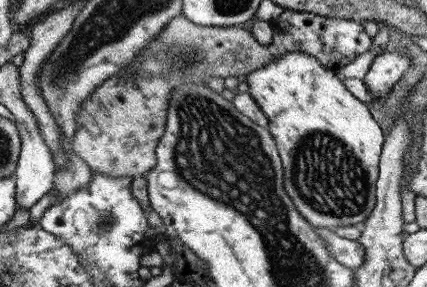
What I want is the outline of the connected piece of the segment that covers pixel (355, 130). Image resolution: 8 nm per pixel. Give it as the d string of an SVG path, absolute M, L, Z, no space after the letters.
M303 52L276 54L275 60L245 75L247 92L268 120L266 129L273 137L283 164L283 188L297 212L313 228L360 227L376 201L378 160L384 143L383 131L371 117L365 103L347 90L334 71Z

